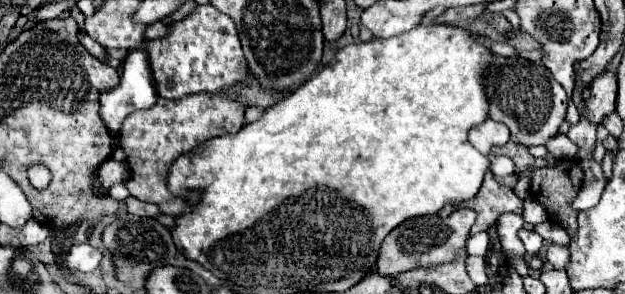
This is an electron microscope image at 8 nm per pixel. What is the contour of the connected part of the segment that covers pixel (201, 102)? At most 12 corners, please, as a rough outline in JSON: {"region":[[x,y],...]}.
{"region":[[236,93],[160,97],[118,131],[130,195],[176,217],[170,165],[240,131]]}

